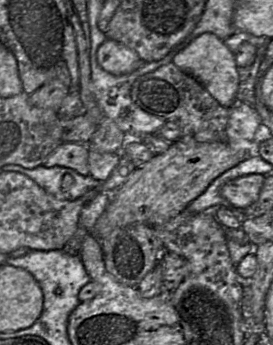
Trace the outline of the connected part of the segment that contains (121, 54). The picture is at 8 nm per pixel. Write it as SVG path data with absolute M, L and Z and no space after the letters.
M111 39L99 46L97 61L105 71L116 76L130 74L144 63L134 50Z

